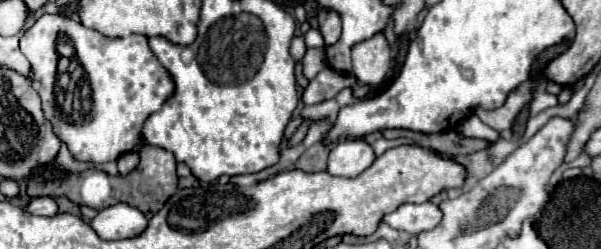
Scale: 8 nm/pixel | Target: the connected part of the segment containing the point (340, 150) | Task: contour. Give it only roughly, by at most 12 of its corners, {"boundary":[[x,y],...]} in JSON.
{"boundary":[[364,139],[332,147],[328,173],[358,177],[376,155]]}

